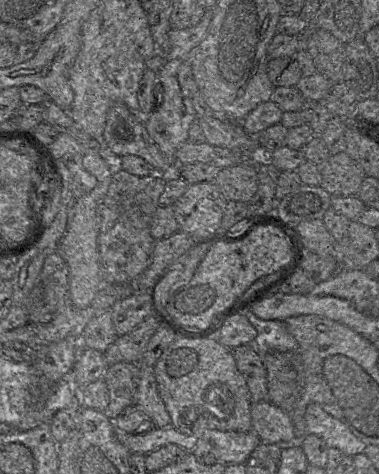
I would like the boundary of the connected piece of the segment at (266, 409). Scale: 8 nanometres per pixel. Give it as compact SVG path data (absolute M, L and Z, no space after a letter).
M268 400L252 403L251 419L252 430L262 443L299 441L291 413L283 411Z

